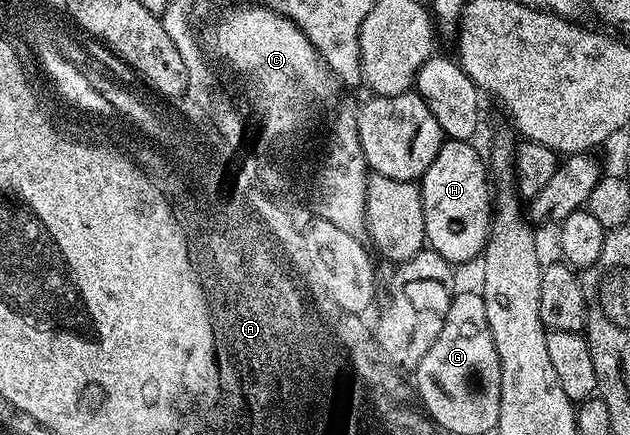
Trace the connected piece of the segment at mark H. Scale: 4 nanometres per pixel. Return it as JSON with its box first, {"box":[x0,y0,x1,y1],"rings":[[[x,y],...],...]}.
{"box":[419,140,494,267],"rings":[[[445,140],[419,182],[427,244],[456,267],[483,254],[492,227],[494,193],[488,190],[490,171],[474,146],[472,141]]]}

